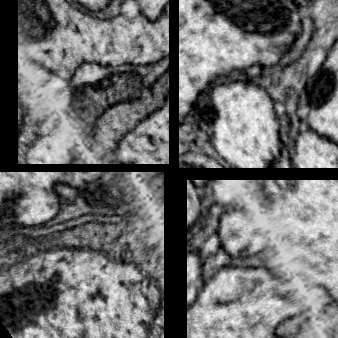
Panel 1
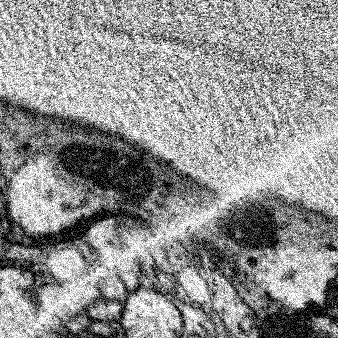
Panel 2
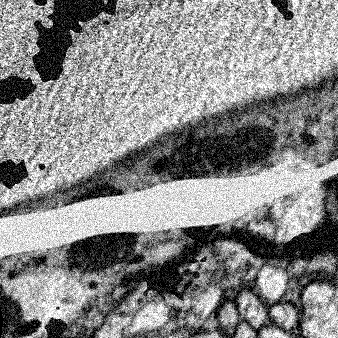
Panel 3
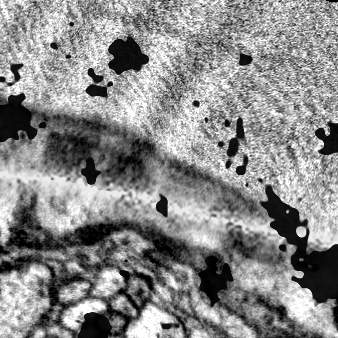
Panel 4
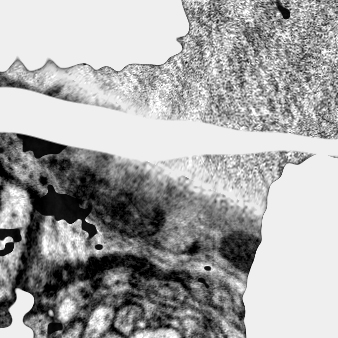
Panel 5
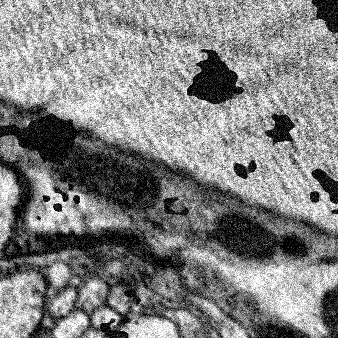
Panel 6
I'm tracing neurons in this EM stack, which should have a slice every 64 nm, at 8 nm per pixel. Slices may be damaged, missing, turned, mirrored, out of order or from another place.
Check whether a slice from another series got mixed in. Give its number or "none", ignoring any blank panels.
1

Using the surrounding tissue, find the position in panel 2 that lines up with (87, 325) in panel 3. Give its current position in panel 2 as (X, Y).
(256, 305)

